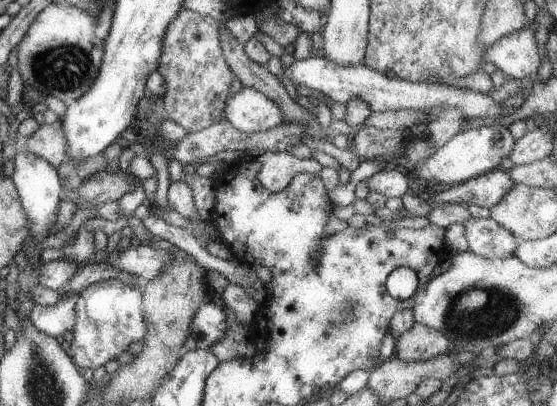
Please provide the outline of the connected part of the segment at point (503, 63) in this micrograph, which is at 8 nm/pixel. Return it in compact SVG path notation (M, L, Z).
M531 24L502 36L485 51L484 62L515 80L534 74L541 61L536 31L535 24Z

